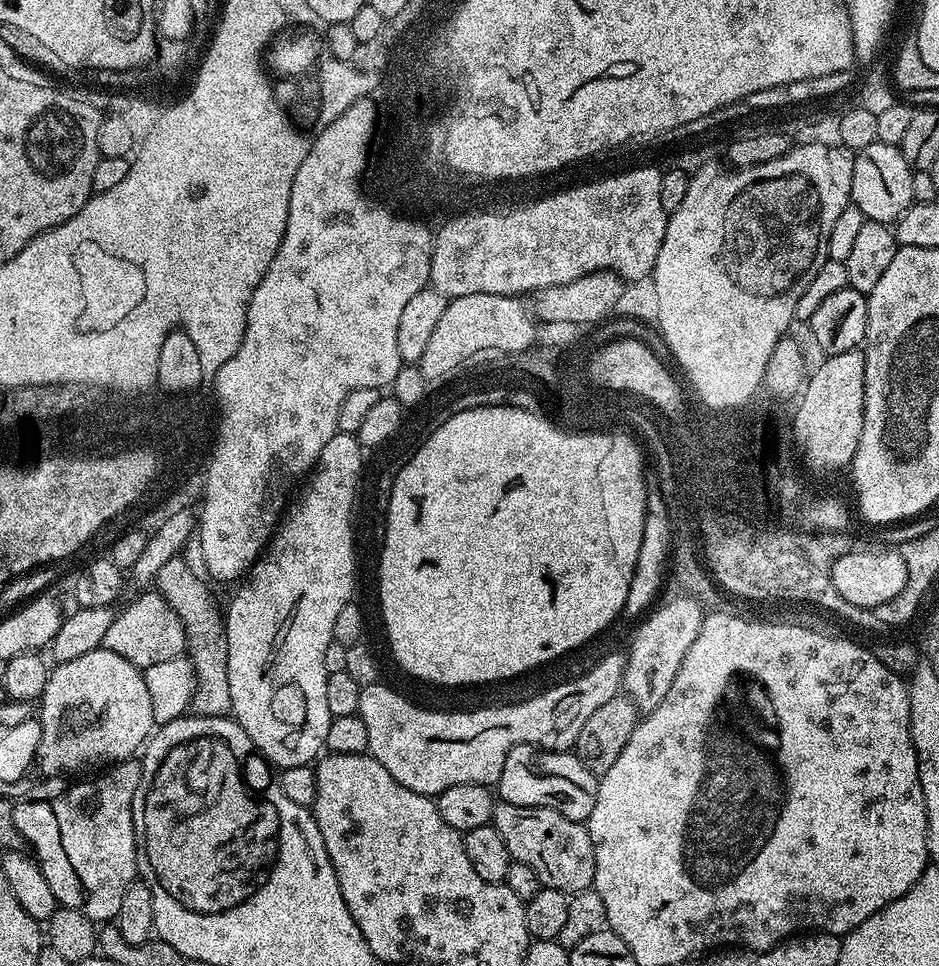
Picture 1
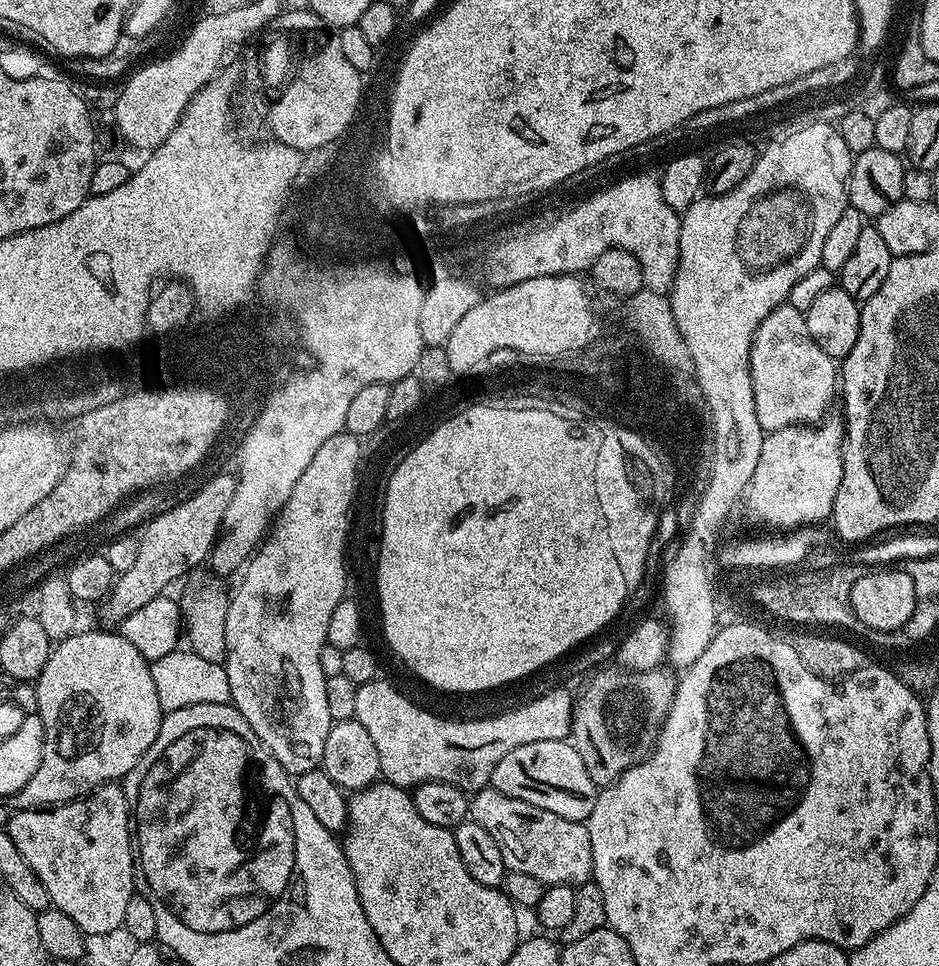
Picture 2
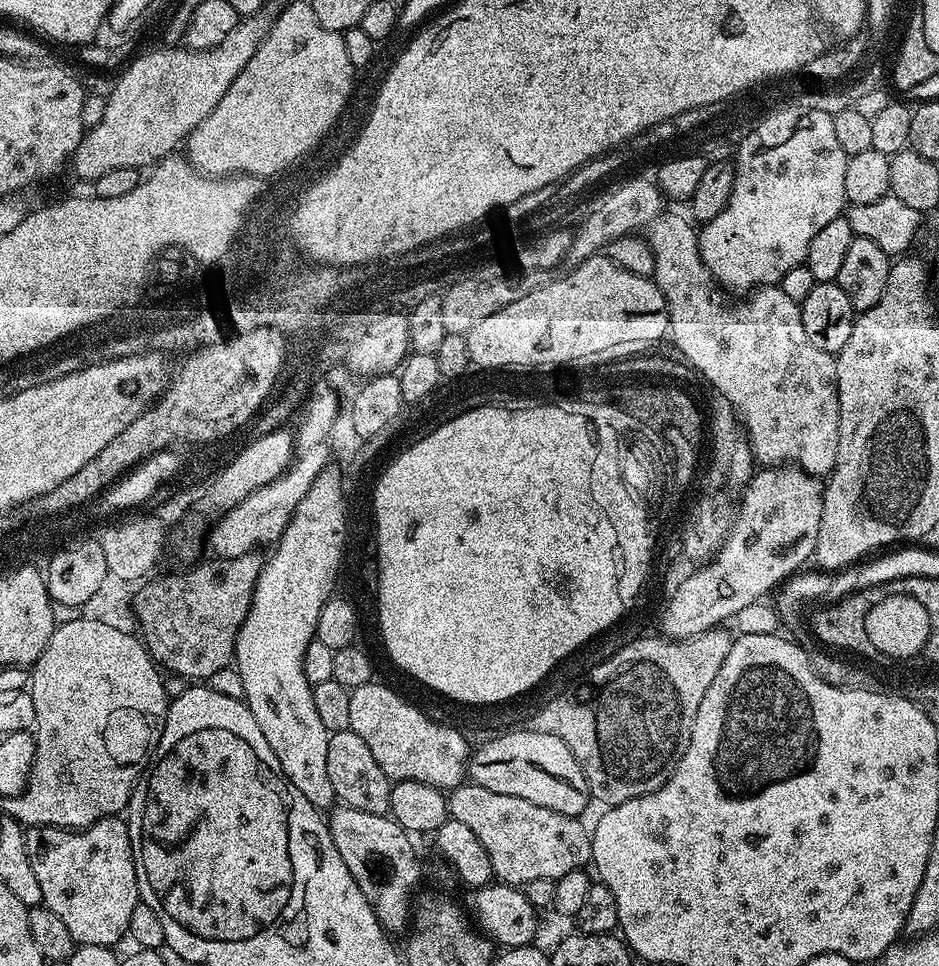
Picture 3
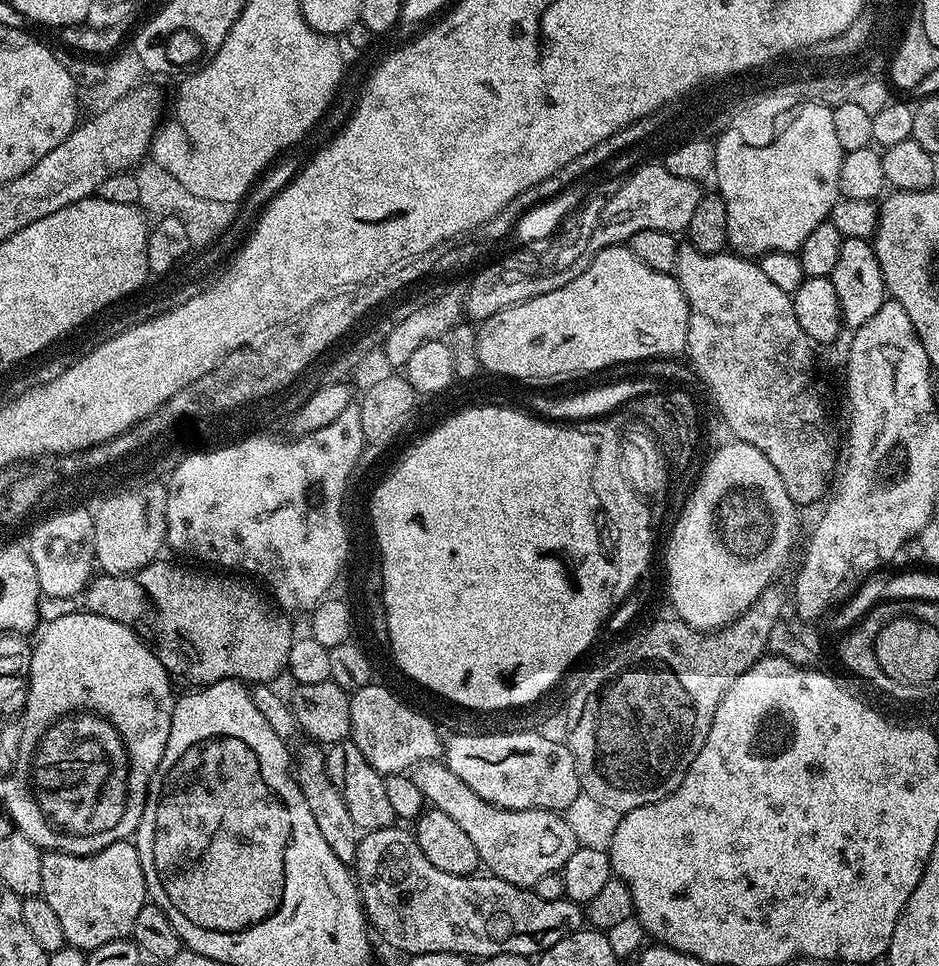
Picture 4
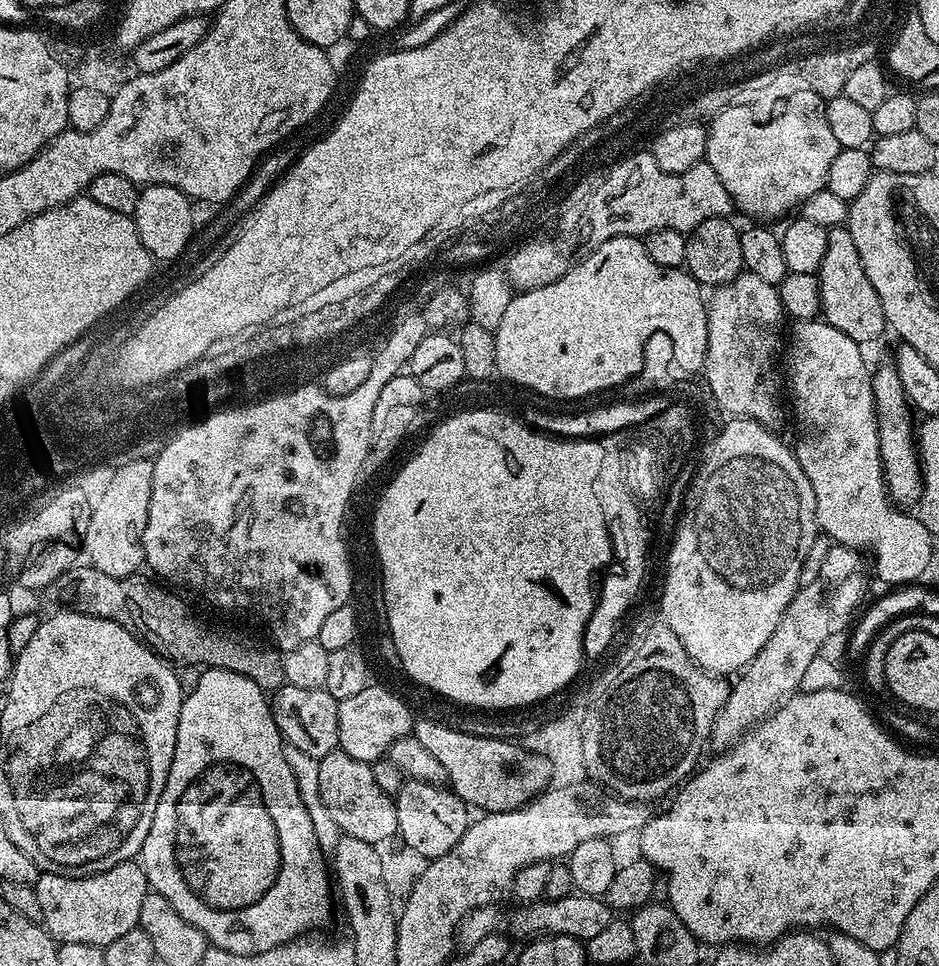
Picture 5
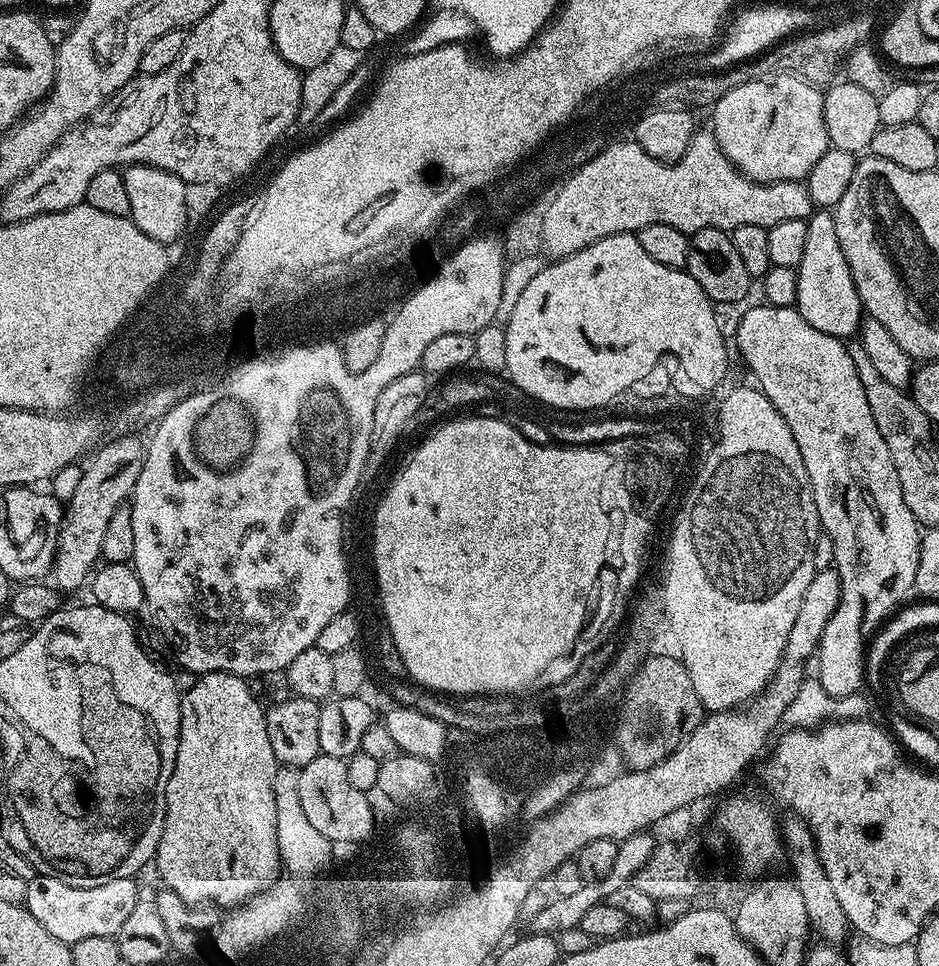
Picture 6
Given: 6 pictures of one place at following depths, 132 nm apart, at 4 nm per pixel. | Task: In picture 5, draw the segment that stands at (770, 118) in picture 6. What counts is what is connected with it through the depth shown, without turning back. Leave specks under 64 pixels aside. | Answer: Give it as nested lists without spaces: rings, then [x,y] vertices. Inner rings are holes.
[[[799,92],[798,95],[796,95],[796,100],[792,100],[792,108],[788,108],[788,116],[780,116],[780,120],[776,120],[776,124],[768,124],[768,128],[752,128],[752,120],[748,120],[748,112],[740,112],[740,108],[727,108],[726,110],[722,110],[722,114],[718,114],[715,116],[711,122],[707,125],[708,130],[708,141],[706,142],[706,163],[712,167],[714,170],[714,174],[718,174],[718,178],[722,178],[722,186],[726,186],[726,194],[730,194],[730,198],[732,199],[733,205],[737,209],[741,208],[742,211],[745,212],[748,216],[753,216],[753,221],[756,222],[772,222],[768,220],[776,220],[779,218],[779,216],[787,217],[789,214],[787,212],[792,212],[797,209],[799,209],[802,205],[807,202],[807,200],[813,196],[814,194],[818,194],[819,192],[825,191],[827,182],[828,182],[828,171],[830,170],[830,162],[834,162],[834,158],[838,153],[840,152],[840,144],[836,139],[834,139],[834,133],[830,131],[830,122],[826,122],[826,100],[825,97],[819,96],[818,94],[814,94],[813,92]]]

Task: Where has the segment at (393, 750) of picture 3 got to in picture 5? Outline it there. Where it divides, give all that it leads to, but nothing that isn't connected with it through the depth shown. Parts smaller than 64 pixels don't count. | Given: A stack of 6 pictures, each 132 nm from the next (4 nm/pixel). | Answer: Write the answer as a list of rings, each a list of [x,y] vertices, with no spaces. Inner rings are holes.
[[[376,684],[354,694],[354,698],[340,701],[338,710],[339,751],[350,754],[350,758],[369,762],[387,757],[390,746],[398,738],[409,735],[414,728],[413,710],[395,696],[393,689]]]

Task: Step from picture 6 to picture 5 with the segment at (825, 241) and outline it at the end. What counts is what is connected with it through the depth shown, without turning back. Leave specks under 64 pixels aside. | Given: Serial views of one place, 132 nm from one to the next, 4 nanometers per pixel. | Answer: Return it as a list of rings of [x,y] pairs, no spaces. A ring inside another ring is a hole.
[[[846,226],[828,229],[826,254],[822,257],[818,275],[820,311],[825,324],[834,326],[834,330],[842,330],[846,338],[861,346],[868,346],[871,340],[878,339],[886,332],[878,290],[870,286],[870,278],[866,278],[866,270],[862,270],[862,258],[858,258],[854,238],[850,238],[850,230]]]

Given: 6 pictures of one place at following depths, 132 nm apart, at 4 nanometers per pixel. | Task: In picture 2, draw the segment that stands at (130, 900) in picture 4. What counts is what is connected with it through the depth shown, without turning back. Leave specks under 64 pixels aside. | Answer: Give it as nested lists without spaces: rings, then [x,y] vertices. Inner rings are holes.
[[[119,783],[102,784],[96,791],[69,804],[13,811],[6,830],[10,838],[14,838],[14,846],[18,846],[22,858],[30,862],[30,870],[34,870],[42,886],[46,886],[46,894],[52,899],[51,907],[70,914],[85,937],[104,936],[123,925],[126,902],[130,902],[134,894],[134,832],[130,827],[128,795]]]

